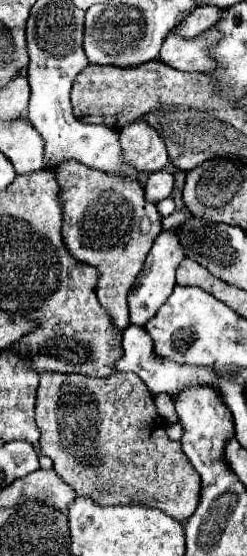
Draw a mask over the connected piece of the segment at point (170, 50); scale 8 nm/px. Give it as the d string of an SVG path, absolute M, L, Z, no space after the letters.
M176 27L164 39L162 49L160 49L160 59L162 59L162 63L166 63L178 71L208 73L208 71L216 69L216 63L210 59L208 49L210 49L210 45L214 45L214 41L218 41L218 37L220 35L214 33L214 29L208 29L200 37L186 41L178 35L178 27Z

